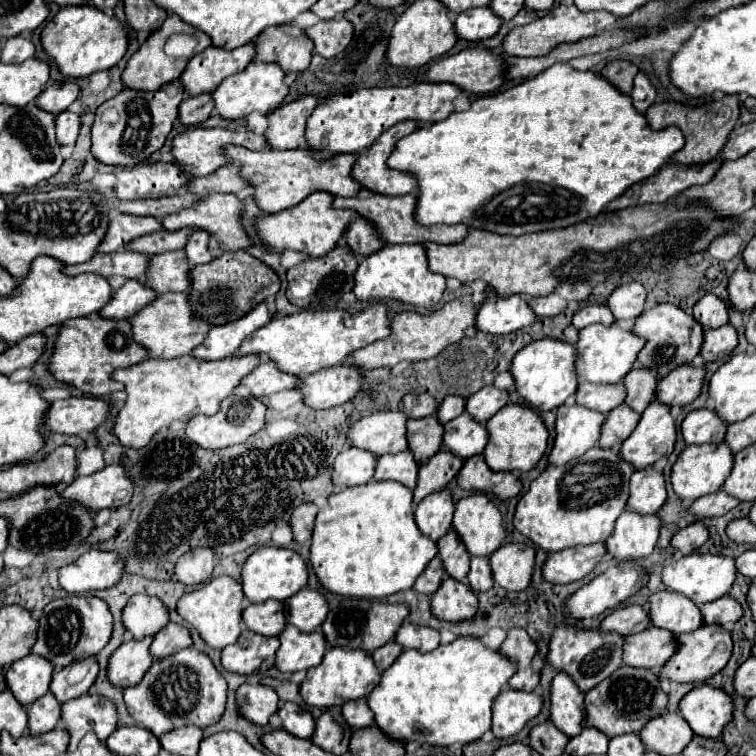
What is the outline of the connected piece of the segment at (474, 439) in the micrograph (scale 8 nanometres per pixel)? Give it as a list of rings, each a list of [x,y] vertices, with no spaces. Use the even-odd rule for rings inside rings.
[[[467,412],[445,424],[443,448],[451,450],[463,460],[481,454],[485,450],[487,440],[489,440],[487,428],[479,424],[475,418],[471,418],[471,414]]]

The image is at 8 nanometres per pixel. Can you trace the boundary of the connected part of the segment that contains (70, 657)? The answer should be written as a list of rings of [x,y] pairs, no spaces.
[[[69,596],[53,600],[45,606],[39,620],[39,638],[33,646],[33,654],[47,658],[53,666],[69,666],[87,656],[95,656],[111,638],[113,616],[105,600],[97,596]]]

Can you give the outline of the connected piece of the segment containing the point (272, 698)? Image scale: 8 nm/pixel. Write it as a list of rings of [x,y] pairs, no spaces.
[[[245,682],[243,686],[239,686],[237,694],[241,696],[243,714],[259,726],[267,726],[271,714],[275,714],[279,708],[279,696],[271,686]]]

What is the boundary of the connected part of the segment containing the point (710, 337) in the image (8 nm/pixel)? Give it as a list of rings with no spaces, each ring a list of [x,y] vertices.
[[[725,324],[717,330],[707,330],[705,332],[705,342],[703,342],[703,348],[701,348],[701,356],[703,356],[705,362],[723,360],[735,350],[737,344],[739,344],[737,330],[731,324]]]

